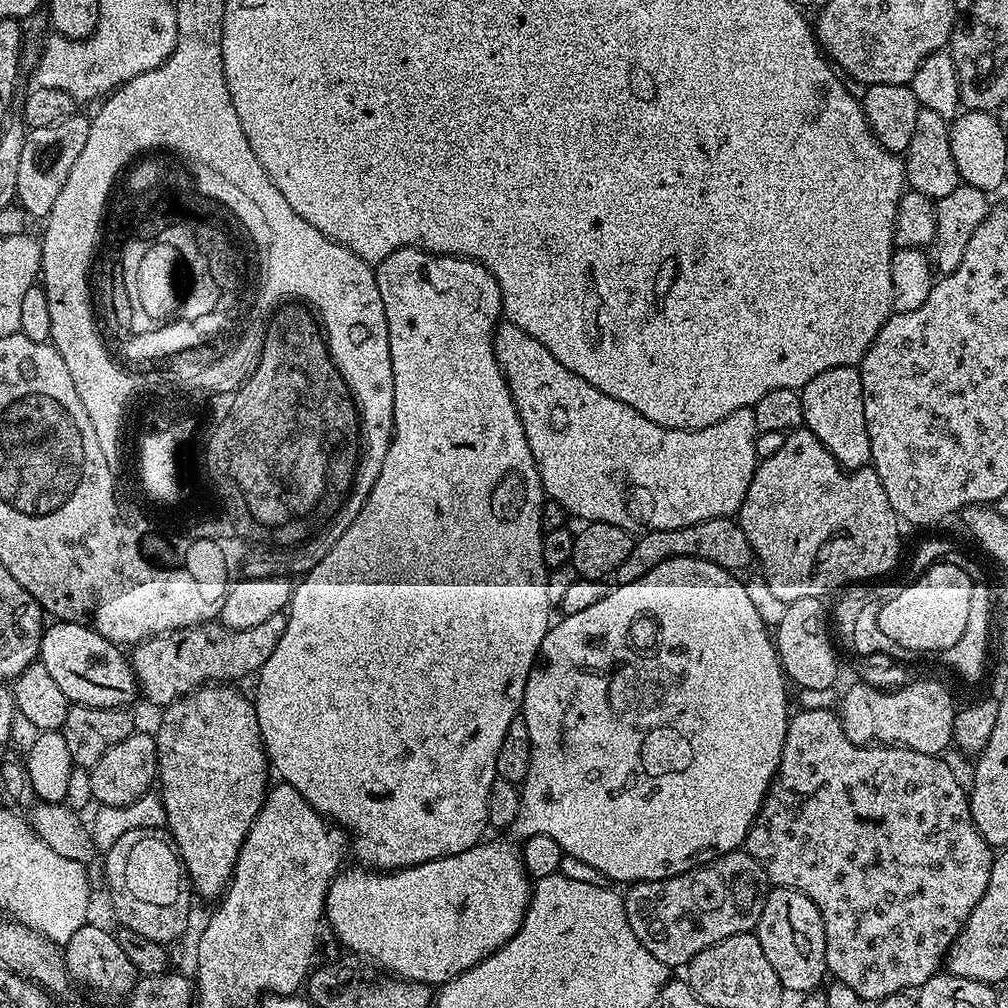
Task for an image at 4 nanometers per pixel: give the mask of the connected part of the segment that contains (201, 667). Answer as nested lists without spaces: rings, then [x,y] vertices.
[[[284,612],[272,615],[266,618],[266,622],[258,626],[250,626],[246,630],[237,632],[226,630],[224,625],[219,622],[209,622],[183,628],[177,632],[163,632],[160,636],[154,636],[151,640],[144,641],[143,644],[137,644],[131,649],[130,659],[132,669],[136,675],[136,683],[139,691],[152,704],[167,706],[174,701],[182,699],[184,696],[204,687],[205,684],[213,682],[240,682],[243,676],[251,677],[259,673],[260,667],[274,654],[274,646],[278,646],[278,641],[282,639],[282,634],[286,634],[287,615]]]

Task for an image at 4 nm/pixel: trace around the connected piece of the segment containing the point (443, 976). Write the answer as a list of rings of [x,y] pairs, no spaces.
[[[492,840],[475,844],[470,850],[462,850],[453,856],[438,858],[430,862],[422,862],[413,868],[401,868],[394,872],[381,874],[379,871],[363,866],[356,868],[345,867],[343,871],[332,880],[328,888],[328,896],[324,900],[324,915],[326,924],[332,927],[332,932],[352,952],[373,960],[380,968],[385,968],[388,974],[401,980],[417,980],[420,984],[429,986],[443,986],[449,980],[453,980],[458,973],[464,972],[467,968],[473,968],[478,962],[482,962],[490,954],[494,954],[522,926],[522,918],[528,909],[528,898],[530,895],[530,877],[524,868],[524,858],[519,847],[507,844],[504,840]]]

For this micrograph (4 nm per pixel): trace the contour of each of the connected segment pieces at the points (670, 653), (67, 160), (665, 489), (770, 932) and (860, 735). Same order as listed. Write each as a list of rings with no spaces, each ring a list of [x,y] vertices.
[[[674,558],[662,562],[662,566],[654,566],[654,570],[650,570],[650,574],[642,574],[642,578],[638,578],[638,582],[616,584],[613,589],[613,592],[612,589],[605,591],[604,597],[598,602],[594,602],[594,606],[588,607],[587,610],[578,610],[578,614],[570,614],[569,616],[561,615],[560,621],[557,624],[555,621],[549,627],[546,638],[542,638],[540,652],[536,655],[536,664],[530,670],[530,678],[526,682],[526,690],[524,691],[522,719],[526,722],[526,730],[530,730],[530,770],[526,770],[524,783],[519,785],[520,809],[514,828],[515,831],[520,831],[521,837],[524,838],[530,836],[554,838],[554,842],[558,842],[564,855],[582,858],[582,862],[594,866],[594,870],[601,872],[609,881],[617,880],[617,882],[612,881],[617,885],[631,886],[637,880],[669,880],[683,872],[701,868],[703,864],[711,864],[719,856],[724,856],[727,852],[735,852],[743,845],[761,806],[764,805],[764,796],[768,793],[768,788],[772,785],[772,780],[780,765],[782,746],[786,742],[786,730],[790,719],[790,711],[788,712],[789,685],[786,683],[784,667],[780,665],[780,655],[776,652],[773,633],[770,631],[769,625],[768,628],[764,625],[764,616],[760,613],[759,606],[752,601],[751,594],[744,589],[740,578],[734,578],[733,573],[726,571],[725,568],[719,568],[714,566],[714,562],[706,562],[698,558]]]
[[[83,114],[66,118],[54,126],[33,128],[27,133],[22,158],[19,160],[16,200],[21,208],[27,210],[29,217],[44,218],[51,212],[58,194],[62,194],[62,186],[66,186],[66,178],[70,178],[70,170],[74,170],[74,162],[78,162],[78,154],[82,154],[82,150],[86,147],[86,138],[90,138],[90,120]]]
[[[501,322],[496,326],[494,343],[496,361],[500,363],[500,369],[503,370],[504,377],[508,379],[508,389],[520,415],[522,430],[526,430],[526,442],[530,446],[530,454],[534,454],[534,462],[538,466],[538,474],[542,478],[545,497],[562,505],[569,517],[577,516],[580,522],[594,524],[606,522],[610,526],[618,526],[633,534],[643,534],[654,530],[678,530],[682,526],[694,526],[694,522],[706,522],[710,518],[722,518],[723,516],[735,517],[739,513],[742,502],[746,498],[746,490],[750,490],[752,475],[758,463],[758,455],[756,456],[758,433],[752,408],[734,410],[734,414],[722,418],[722,422],[714,422],[714,426],[706,426],[705,428],[689,430],[687,428],[658,426],[658,422],[650,422],[650,418],[642,418],[642,414],[638,414],[638,410],[626,406],[626,402],[618,402],[618,398],[610,398],[610,394],[602,394],[594,386],[590,386],[590,382],[586,382],[582,378],[578,378],[578,374],[566,370],[566,366],[562,366],[562,362],[558,362],[558,358],[554,358],[554,354],[550,354],[550,350],[546,350],[546,346],[542,346],[542,342],[538,342],[538,338],[530,338],[530,334],[526,334],[526,330],[507,322]]]
[[[773,887],[762,906],[754,935],[762,946],[762,954],[766,954],[766,962],[774,966],[774,974],[778,974],[785,993],[811,994],[825,983],[828,972],[826,930],[818,906],[814,906],[806,894]]]
[[[916,680],[895,691],[884,691],[863,682],[855,682],[844,692],[838,715],[850,742],[865,746],[895,746],[918,750],[918,754],[940,756],[952,744],[954,718],[958,704],[936,680]]]

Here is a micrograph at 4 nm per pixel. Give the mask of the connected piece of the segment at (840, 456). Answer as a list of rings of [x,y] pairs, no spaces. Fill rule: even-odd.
[[[834,366],[830,370],[822,370],[810,382],[806,382],[804,388],[799,389],[800,401],[804,407],[803,427],[809,428],[830,450],[830,454],[840,463],[840,467],[845,470],[855,470],[865,467],[871,461],[870,438],[866,434],[866,410],[864,409],[864,399],[862,398],[862,378],[860,377],[859,367],[856,366]]]

